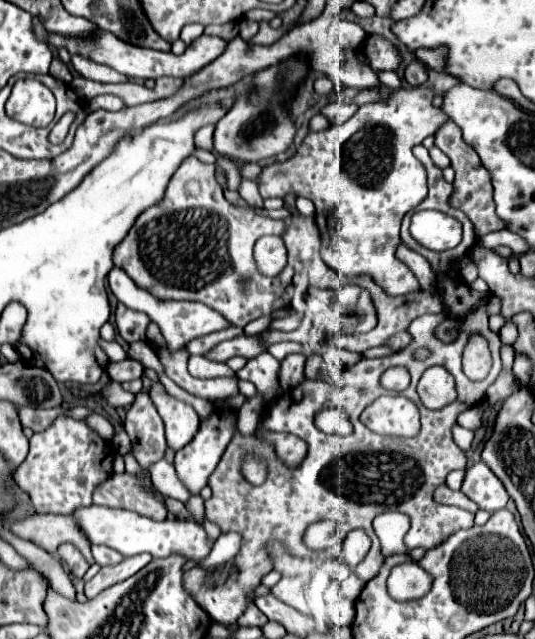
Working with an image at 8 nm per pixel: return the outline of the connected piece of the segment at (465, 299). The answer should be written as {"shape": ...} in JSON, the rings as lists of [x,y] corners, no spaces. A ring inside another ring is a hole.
{"shape":[[[417,145],[417,147],[413,147],[413,155],[427,169],[429,195],[423,201],[423,205],[419,205],[417,209],[405,215],[401,223],[400,236],[409,248],[421,253],[431,263],[431,267],[435,269],[437,287],[439,287],[445,311],[443,311],[441,317],[439,315],[423,315],[423,317],[415,319],[409,325],[409,333],[413,337],[411,345],[397,351],[395,355],[383,357],[383,359],[363,359],[361,363],[349,367],[347,379],[343,381],[341,387],[331,387],[329,383],[323,383],[323,381],[311,381],[311,383],[303,381],[293,391],[283,393],[279,397],[279,401],[269,407],[269,417],[265,417],[261,421],[261,427],[265,427],[269,431],[293,433],[293,435],[301,437],[303,441],[307,441],[309,451],[307,451],[307,457],[303,459],[303,463],[299,467],[295,467],[295,469],[285,467],[273,455],[273,449],[267,443],[263,443],[261,439],[257,439],[255,435],[243,437],[241,433],[235,433],[235,437],[229,443],[223,459],[219,461],[215,473],[211,475],[209,487],[211,487],[213,495],[211,495],[209,501],[205,501],[205,515],[211,523],[219,525],[221,533],[237,531],[241,535],[241,549],[231,561],[217,567],[225,575],[225,581],[219,583],[219,585],[209,585],[209,581],[207,581],[207,577],[215,569],[189,569],[183,575],[185,591],[197,601],[197,605],[211,619],[215,619],[219,623],[231,623],[231,621],[239,619],[243,615],[243,611],[251,605],[253,591],[261,585],[263,575],[267,575],[273,569],[273,559],[265,549],[267,541],[283,543],[287,553],[293,555],[293,557],[311,557],[311,551],[303,545],[303,531],[307,529],[309,523],[331,519],[341,527],[343,535],[347,535],[355,527],[361,527],[371,539],[371,549],[367,551],[365,559],[355,567],[355,573],[363,575],[363,577],[377,575],[383,561],[385,561],[385,557],[379,551],[377,535],[373,533],[373,527],[371,527],[375,515],[379,515],[383,511],[393,509],[393,511],[401,511],[407,517],[411,517],[411,527],[405,535],[405,547],[407,549],[415,549],[415,547],[431,549],[431,547],[439,545],[441,541],[445,541],[451,533],[455,533],[459,529],[473,527],[473,517],[475,517],[473,513],[463,511],[459,507],[435,503],[433,491],[435,491],[437,485],[445,483],[445,477],[447,477],[449,471],[465,469],[465,463],[467,463],[465,453],[455,445],[453,435],[451,435],[451,427],[457,423],[457,415],[461,411],[475,407],[485,397],[487,387],[499,375],[499,371],[501,371],[501,359],[499,359],[501,341],[499,341],[499,335],[489,331],[489,327],[487,327],[489,293],[471,291],[465,283],[457,281],[457,273],[451,269],[451,263],[455,259],[467,255],[467,251],[475,243],[473,223],[461,211],[449,207],[449,197],[451,197],[453,185],[443,179],[441,169],[429,157],[429,151],[423,145]],[[423,209],[435,209],[435,211],[441,211],[445,215],[455,217],[463,225],[463,241],[457,247],[453,247],[445,253],[435,253],[435,251],[419,245],[411,237],[409,227],[411,216],[417,211],[423,211]],[[443,319],[459,319],[459,323],[461,323],[457,341],[453,341],[449,345],[441,343],[433,335],[435,327]],[[473,333],[479,333],[489,341],[489,351],[491,351],[491,357],[493,357],[491,371],[481,381],[471,381],[461,371],[461,355],[463,355],[463,349],[465,349],[465,345],[467,345],[467,341]],[[417,349],[427,349],[429,361],[427,359],[415,359]],[[393,365],[401,365],[409,371],[411,385],[405,391],[401,391],[399,395],[409,397],[421,411],[421,433],[413,439],[379,437],[379,435],[371,433],[365,425],[361,425],[361,421],[359,421],[359,415],[367,405],[371,405],[377,397],[391,393],[391,391],[381,387],[379,379],[381,379],[383,371],[393,367]],[[433,365],[441,365],[447,371],[451,371],[451,375],[455,377],[455,389],[457,389],[457,399],[451,405],[445,405],[443,409],[435,409],[435,411],[425,409],[425,405],[421,403],[421,399],[415,393],[415,387],[417,387],[423,371],[433,367]],[[329,407],[341,407],[349,415],[349,421],[353,425],[351,435],[341,437],[341,435],[319,433],[313,419],[319,411],[329,409]],[[245,455],[257,455],[267,463],[265,483],[261,483],[261,485],[247,483],[247,479],[241,473],[241,463],[243,463]]]}

